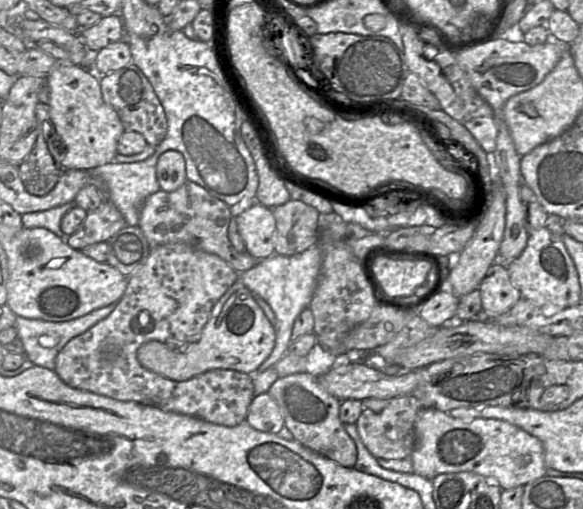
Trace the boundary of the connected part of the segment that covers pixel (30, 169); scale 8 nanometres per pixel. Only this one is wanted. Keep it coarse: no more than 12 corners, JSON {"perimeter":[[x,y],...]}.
{"perimeter":[[38,102],[37,139],[19,165],[32,195],[57,184],[65,149],[49,114]]}

